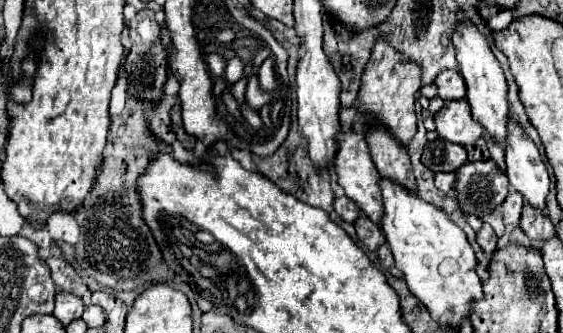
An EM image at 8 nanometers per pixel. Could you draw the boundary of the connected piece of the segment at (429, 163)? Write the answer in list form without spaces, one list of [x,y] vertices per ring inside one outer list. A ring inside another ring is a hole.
[[[435,139],[425,145],[421,161],[433,173],[437,173],[437,171],[451,173],[467,163],[467,149],[461,145],[443,141],[443,139]]]

